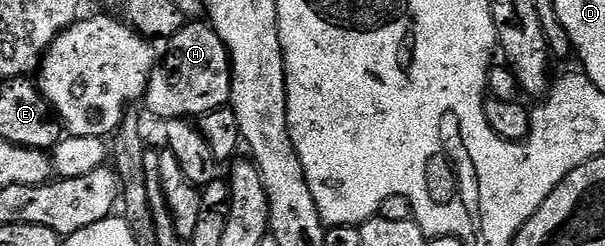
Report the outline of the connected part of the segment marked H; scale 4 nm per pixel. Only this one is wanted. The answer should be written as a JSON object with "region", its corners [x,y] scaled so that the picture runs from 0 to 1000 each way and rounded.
{"region":[[[309,93],[291,146],[279,154],[278,183],[281,203],[274,236],[269,248],[266,236],[264,260],[248,305],[238,427],[266,484],[326,484],[339,459],[369,439],[380,402],[380,215],[364,142],[357,142],[344,93]]]}

